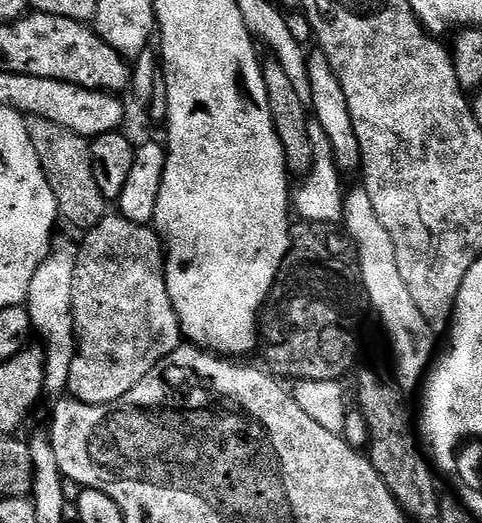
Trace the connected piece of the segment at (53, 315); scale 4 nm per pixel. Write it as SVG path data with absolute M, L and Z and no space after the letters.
M54 239L47 258L31 278L24 308L29 311L33 331L42 336L45 349L45 391L64 393L69 386L69 371L77 356L77 327L73 321L73 287L77 265L78 241Z

